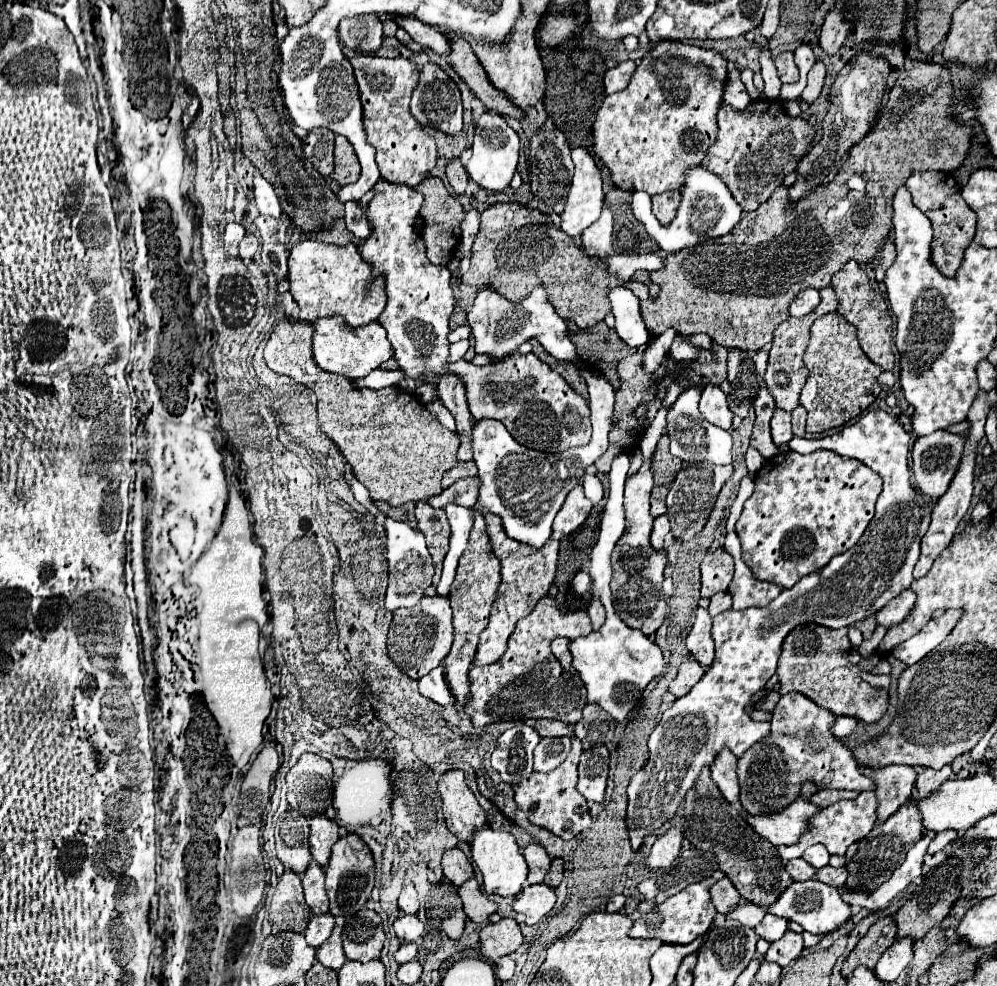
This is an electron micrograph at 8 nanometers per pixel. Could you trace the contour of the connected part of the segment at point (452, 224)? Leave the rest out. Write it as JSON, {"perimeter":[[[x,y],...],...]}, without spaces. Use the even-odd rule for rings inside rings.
{"perimeter":[[[426,177],[416,189],[424,195],[424,205],[422,205],[420,217],[424,219],[422,237],[426,241],[428,259],[434,265],[446,265],[452,259],[452,255],[454,255],[452,249],[460,243],[460,223],[464,219],[464,209],[456,201],[456,197],[448,193],[448,189],[444,187],[444,183],[442,183],[440,177]]]}

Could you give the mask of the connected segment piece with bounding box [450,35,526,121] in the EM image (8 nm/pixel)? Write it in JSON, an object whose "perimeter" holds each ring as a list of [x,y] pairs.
{"perimeter":[[[450,35],[450,45],[454,49],[454,53],[450,55],[450,65],[464,79],[464,83],[472,89],[472,93],[486,105],[486,109],[500,113],[502,117],[524,121],[526,113],[492,85],[484,67],[480,65],[478,57],[474,55],[470,43],[460,35]]]}

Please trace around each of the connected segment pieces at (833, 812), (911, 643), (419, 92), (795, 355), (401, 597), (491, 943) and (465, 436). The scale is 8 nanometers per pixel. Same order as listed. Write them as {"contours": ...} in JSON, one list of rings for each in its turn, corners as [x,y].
{"contours":[[[[862,791],[854,801],[838,801],[838,803],[834,803],[834,805],[826,807],[820,815],[814,815],[810,831],[808,831],[796,845],[792,845],[792,847],[778,847],[780,857],[782,857],[784,861],[802,857],[802,853],[804,853],[810,845],[814,845],[814,843],[826,845],[826,849],[828,849],[830,853],[844,855],[846,849],[848,849],[848,845],[852,845],[854,841],[866,837],[866,835],[872,831],[872,827],[874,827],[874,823],[876,823],[876,803],[878,803],[878,801],[876,801],[874,791]]],[[[946,611],[942,617],[938,619],[930,619],[930,623],[924,625],[924,629],[914,635],[912,639],[904,641],[902,645],[894,647],[892,653],[904,661],[906,665],[914,665],[916,661],[920,661],[926,653],[930,653],[936,645],[940,645],[944,641],[944,637],[952,631],[952,627],[956,625],[960,613],[958,611]]],[[[426,63],[422,67],[420,83],[412,93],[410,111],[422,127],[432,127],[432,129],[438,129],[438,131],[442,131],[446,135],[452,135],[452,137],[462,133],[462,97],[460,97],[460,89],[436,63]]],[[[824,287],[820,290],[820,305],[810,313],[806,315],[804,319],[796,319],[796,317],[790,317],[788,321],[784,321],[776,331],[774,331],[774,341],[772,341],[772,349],[770,349],[770,357],[768,357],[768,369],[764,373],[764,383],[770,391],[770,395],[774,397],[776,401],[776,407],[780,409],[788,409],[792,411],[796,405],[798,405],[798,395],[800,395],[800,389],[802,385],[806,383],[806,377],[808,377],[808,371],[804,369],[804,363],[802,363],[802,355],[804,355],[804,349],[808,345],[808,339],[810,339],[810,325],[826,315],[826,313],[832,313],[836,311],[838,307],[838,297],[836,297],[836,291],[832,287]]],[[[386,519],[384,527],[386,527],[386,539],[388,539],[386,557],[388,557],[388,579],[390,579],[388,591],[386,591],[386,609],[388,611],[400,609],[400,607],[412,609],[414,605],[418,605],[418,601],[422,601],[434,577],[434,565],[424,541],[424,533],[420,529],[412,529],[410,525],[394,519]]],[[[500,919],[480,929],[480,951],[488,961],[514,953],[522,945],[522,933],[514,919]]],[[[440,381],[438,383],[438,397],[446,405],[446,409],[452,413],[456,419],[456,429],[462,435],[462,443],[458,449],[458,459],[460,461],[470,461],[472,459],[472,445],[470,445],[470,429],[472,429],[472,417],[466,405],[466,393],[464,385],[460,381]]]]}

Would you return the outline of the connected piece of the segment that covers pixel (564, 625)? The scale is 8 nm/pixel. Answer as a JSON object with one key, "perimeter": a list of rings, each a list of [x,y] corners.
{"perimeter":[[[542,597],[530,615],[522,617],[516,623],[514,633],[508,639],[508,649],[492,665],[472,665],[470,669],[470,697],[466,701],[464,713],[470,717],[474,727],[486,727],[490,723],[498,721],[528,721],[528,719],[560,719],[562,723],[574,725],[582,719],[582,709],[586,707],[586,687],[578,679],[578,675],[568,675],[558,663],[558,659],[550,651],[550,643],[556,637],[582,637],[592,633],[590,617],[586,611],[574,611],[574,613],[560,613],[556,607],[556,601],[552,597]]]}

